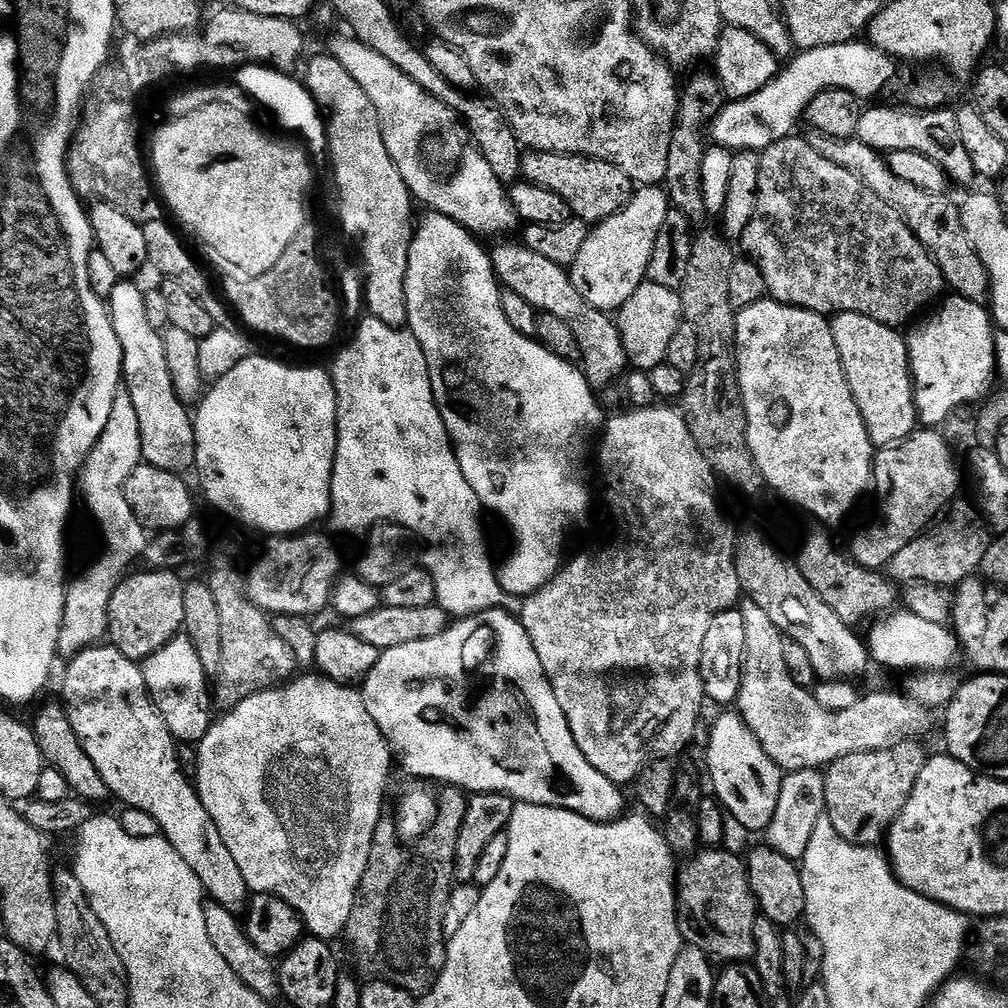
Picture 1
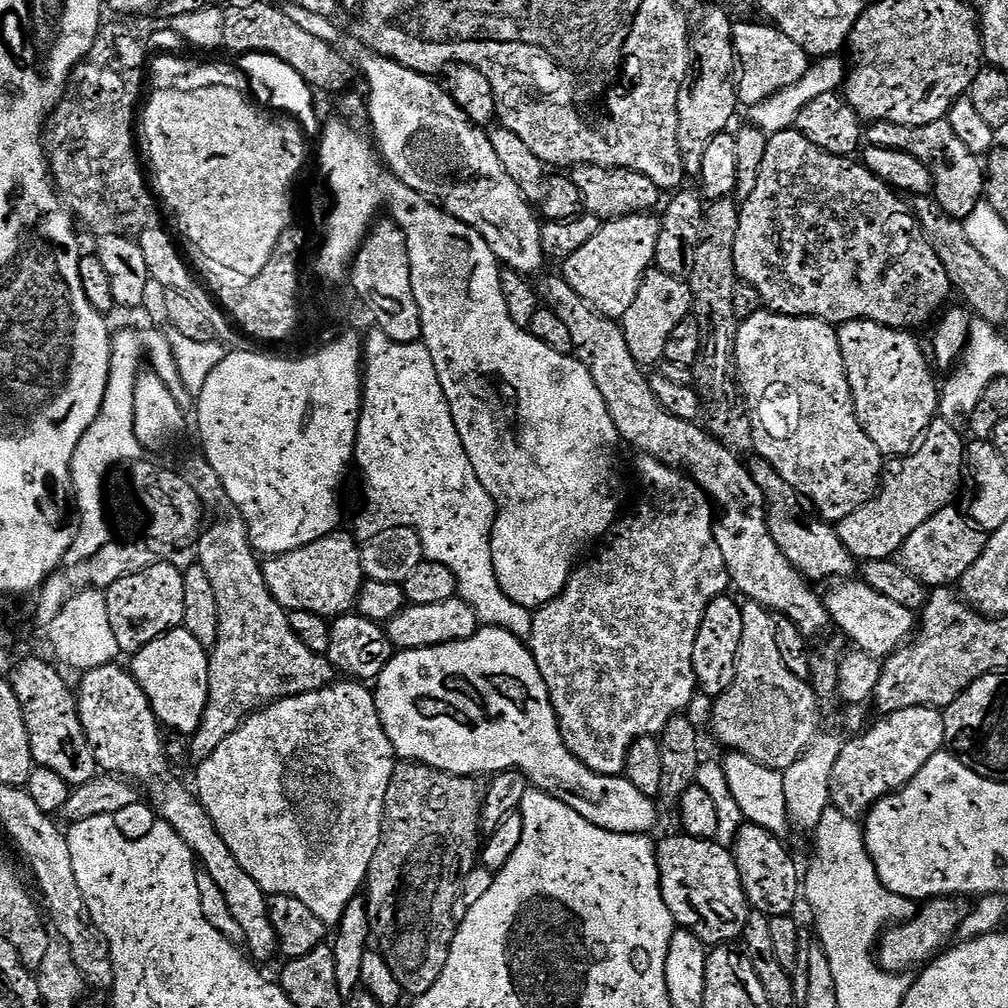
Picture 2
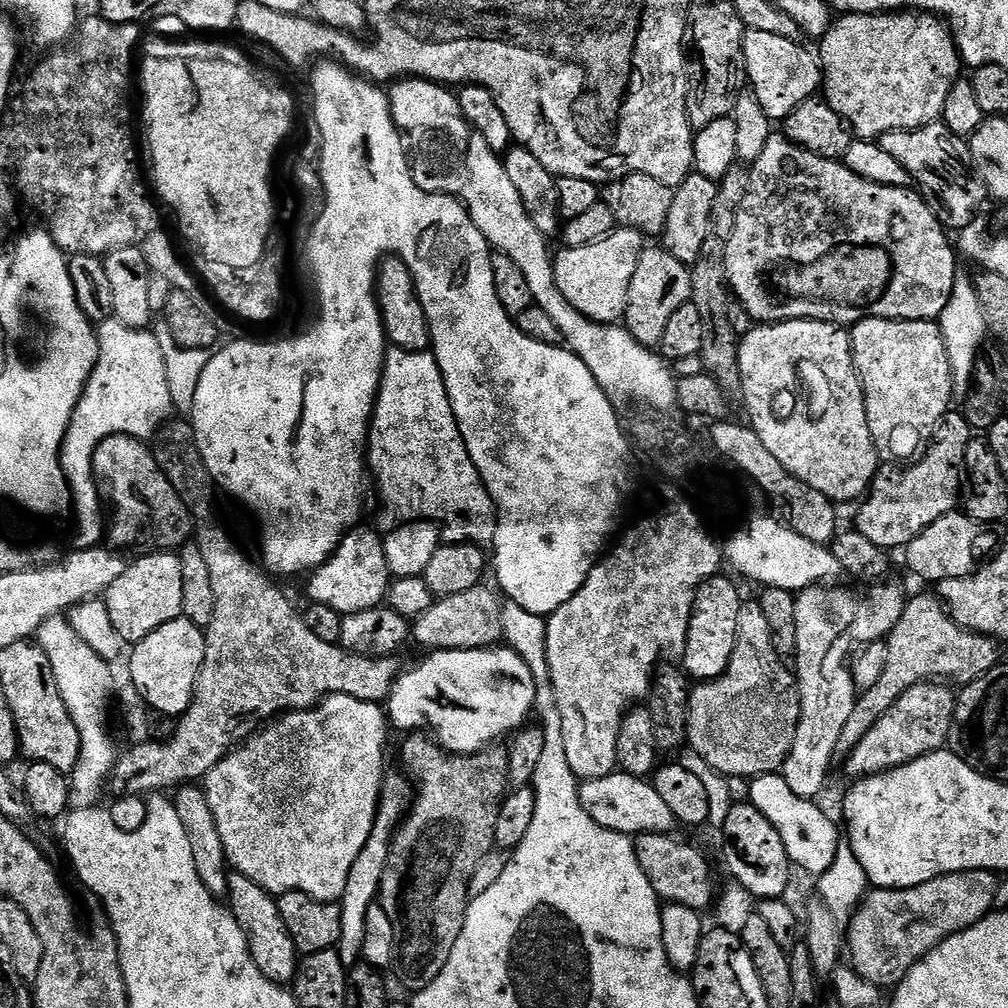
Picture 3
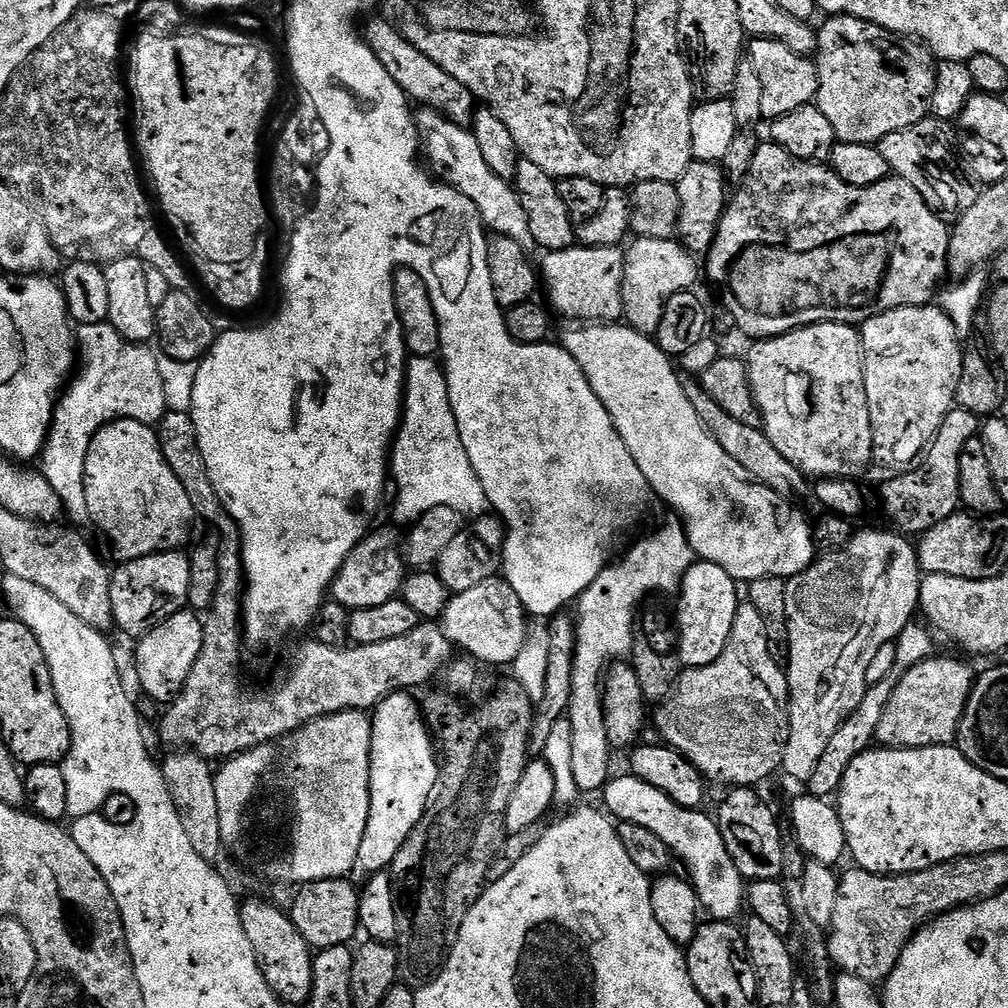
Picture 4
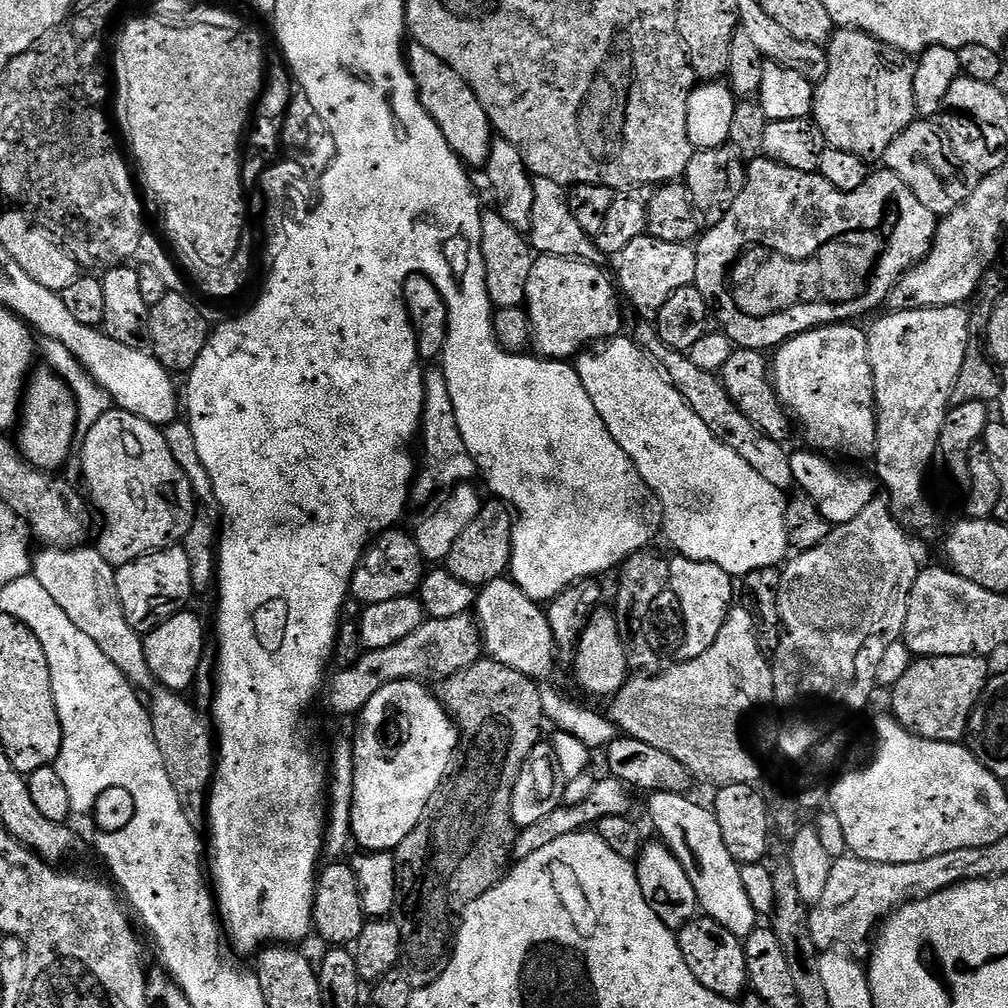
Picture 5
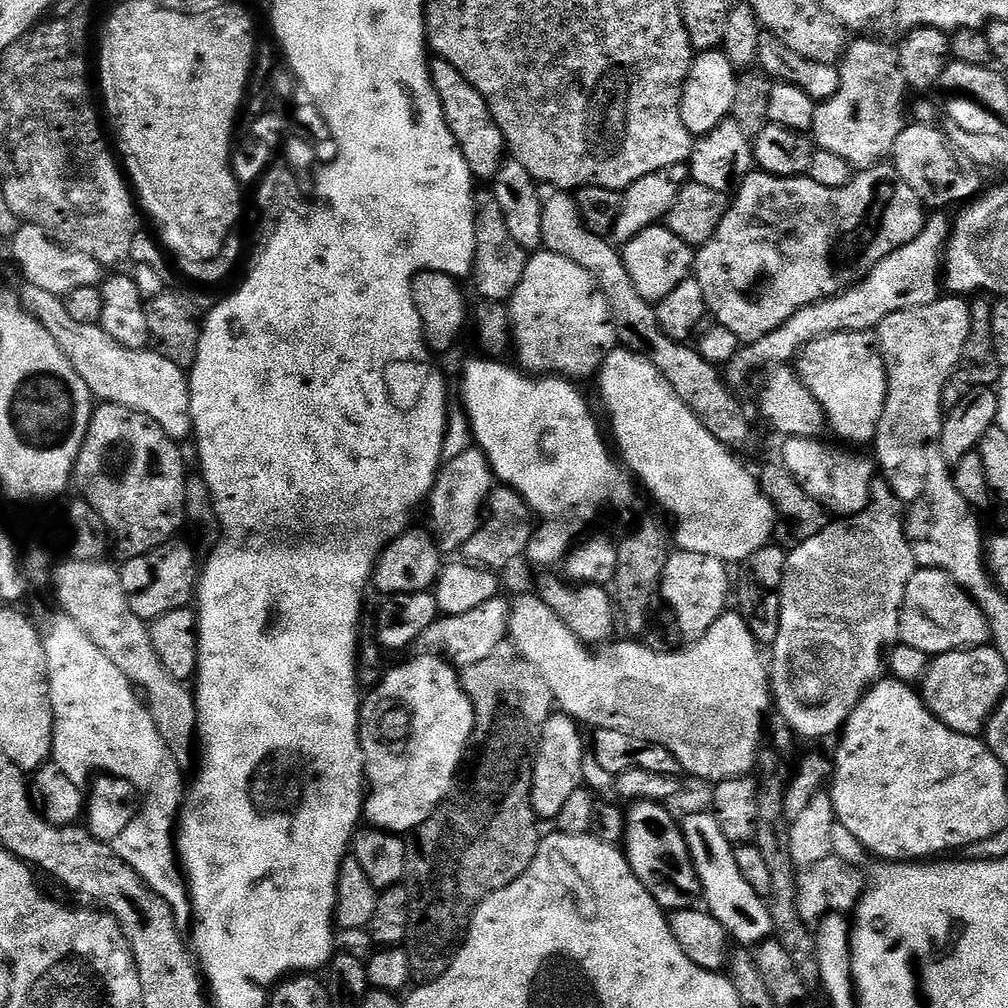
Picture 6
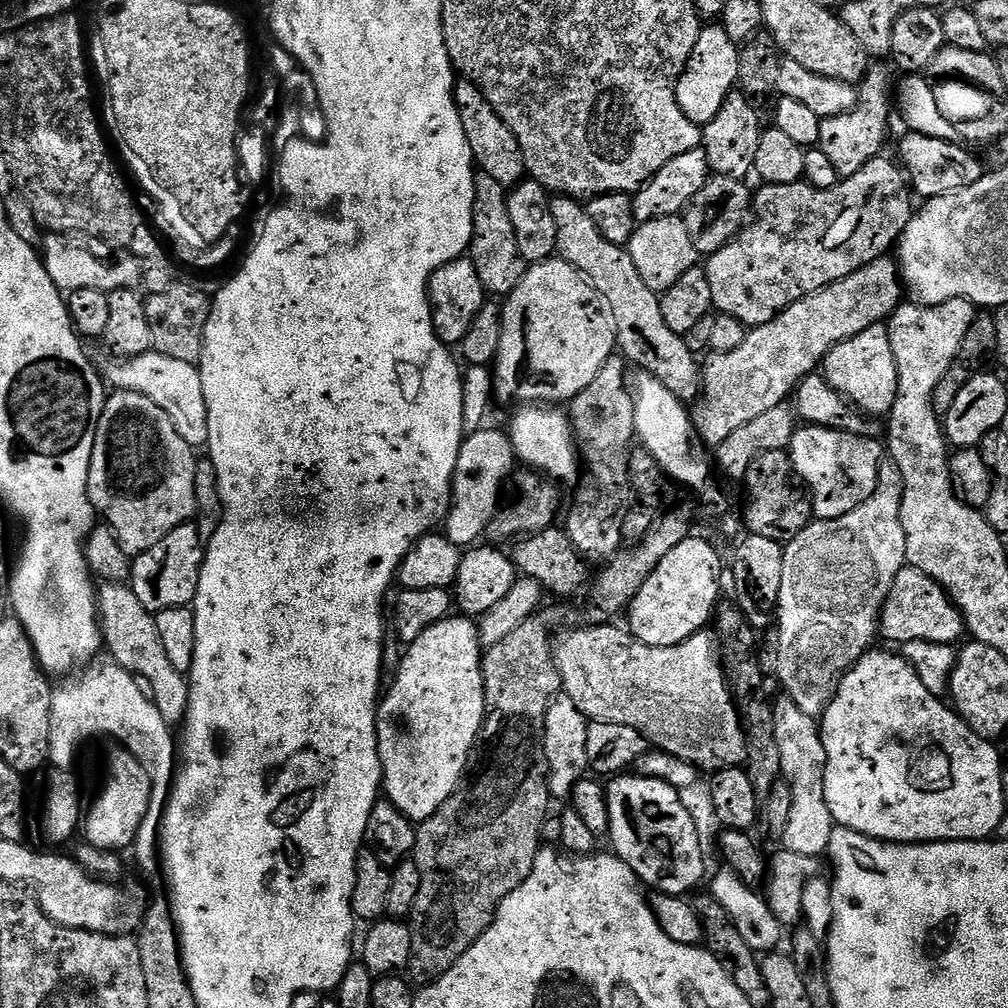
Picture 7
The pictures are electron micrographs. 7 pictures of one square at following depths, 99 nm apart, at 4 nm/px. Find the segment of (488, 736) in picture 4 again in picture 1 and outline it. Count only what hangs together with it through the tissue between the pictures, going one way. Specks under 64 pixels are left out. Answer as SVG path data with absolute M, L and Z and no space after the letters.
M448 786L443 791L444 793L441 791L438 796L436 820L432 829L407 847L396 831L395 819L382 818L378 822L374 830L374 842L370 846L370 862L366 862L366 874L362 874L362 882L350 910L348 925L342 933L343 939L348 939L348 948L352 951L357 966L365 972L365 977L389 980L394 986L413 994L423 994L436 985L440 971L444 968L446 937L443 916L446 914L453 887L457 883L455 847L468 809L468 796L461 789Z

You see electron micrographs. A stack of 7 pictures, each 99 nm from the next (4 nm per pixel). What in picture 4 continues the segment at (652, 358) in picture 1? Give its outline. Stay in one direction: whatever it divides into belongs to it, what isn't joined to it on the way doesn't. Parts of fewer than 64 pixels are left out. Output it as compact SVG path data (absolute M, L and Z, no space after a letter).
M633 239L624 252L622 278L623 319L628 327L638 330L644 336L655 337L658 326L662 326L662 313L666 310L666 302L670 302L674 294L697 287L696 260L697 257L689 252L679 239Z

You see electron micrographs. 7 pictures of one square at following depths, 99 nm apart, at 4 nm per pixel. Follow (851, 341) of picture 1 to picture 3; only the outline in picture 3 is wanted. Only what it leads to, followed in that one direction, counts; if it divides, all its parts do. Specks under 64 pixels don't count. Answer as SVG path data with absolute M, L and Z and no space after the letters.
M870 317L868 320L859 320L857 324L851 325L850 335L852 338L852 361L856 367L856 373L860 379L860 385L864 391L866 402L866 422L870 426L870 434L874 438L874 446L878 450L881 461L904 462L907 456L915 457L931 441L932 433L935 432L937 424L942 417L953 407L954 401L952 374L950 360L947 357L946 346L943 335L940 333L939 323L931 320L883 320L882 318Z

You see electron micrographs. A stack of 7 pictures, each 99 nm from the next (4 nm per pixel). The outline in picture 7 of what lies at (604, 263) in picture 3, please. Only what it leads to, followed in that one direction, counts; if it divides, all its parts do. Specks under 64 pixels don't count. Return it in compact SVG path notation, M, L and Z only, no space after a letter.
M559 258L543 260L541 264L525 267L524 276L518 282L518 286L514 286L514 290L503 301L500 317L502 318L502 342L498 342L498 352L494 361L494 396L497 401L517 400L517 405L520 406L560 406L565 402L571 402L575 396L582 394L582 390L586 390L586 386L590 386L590 382L594 382L598 370L602 370L602 366L606 366L606 362L617 351L616 327L614 313L610 311L610 302L606 302L606 298L598 294L595 286L578 269Z

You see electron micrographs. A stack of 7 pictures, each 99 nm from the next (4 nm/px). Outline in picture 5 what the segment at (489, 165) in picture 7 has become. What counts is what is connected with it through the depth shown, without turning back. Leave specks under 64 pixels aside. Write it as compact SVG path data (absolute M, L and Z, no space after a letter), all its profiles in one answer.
M415 42L409 43L406 48L408 69L416 83L416 93L426 106L426 114L438 122L438 130L442 130L442 138L450 142L450 150L458 154L458 158L469 169L483 169L490 158L494 129L486 110L482 110L482 102L478 102L478 94L466 86L466 81L458 75L438 54L426 50L426 46Z

